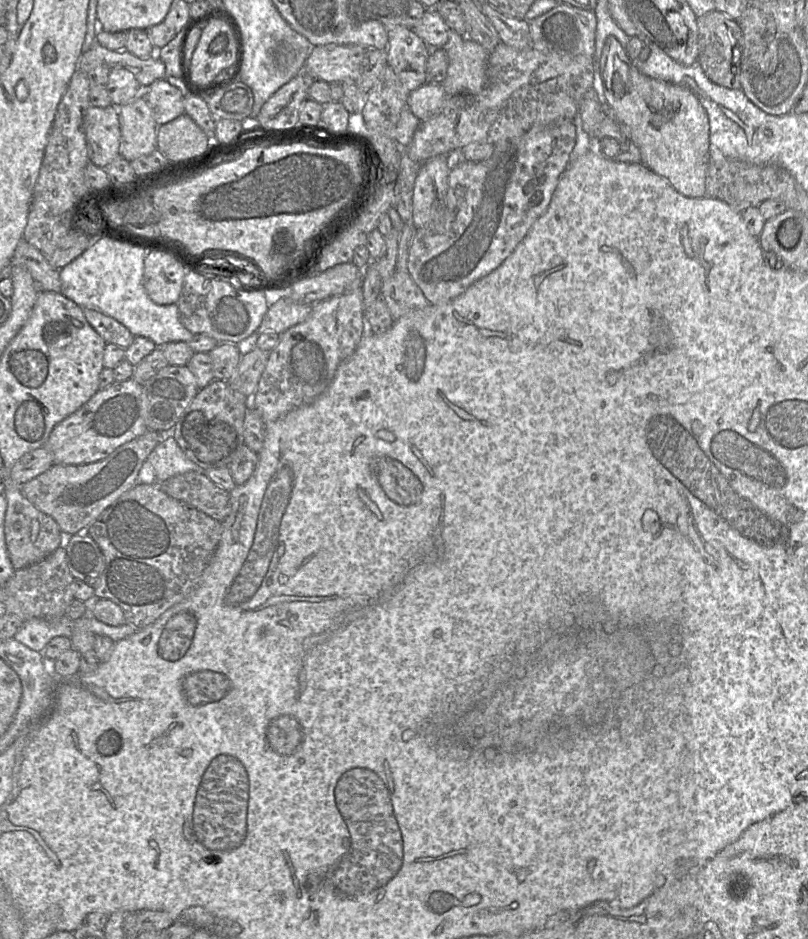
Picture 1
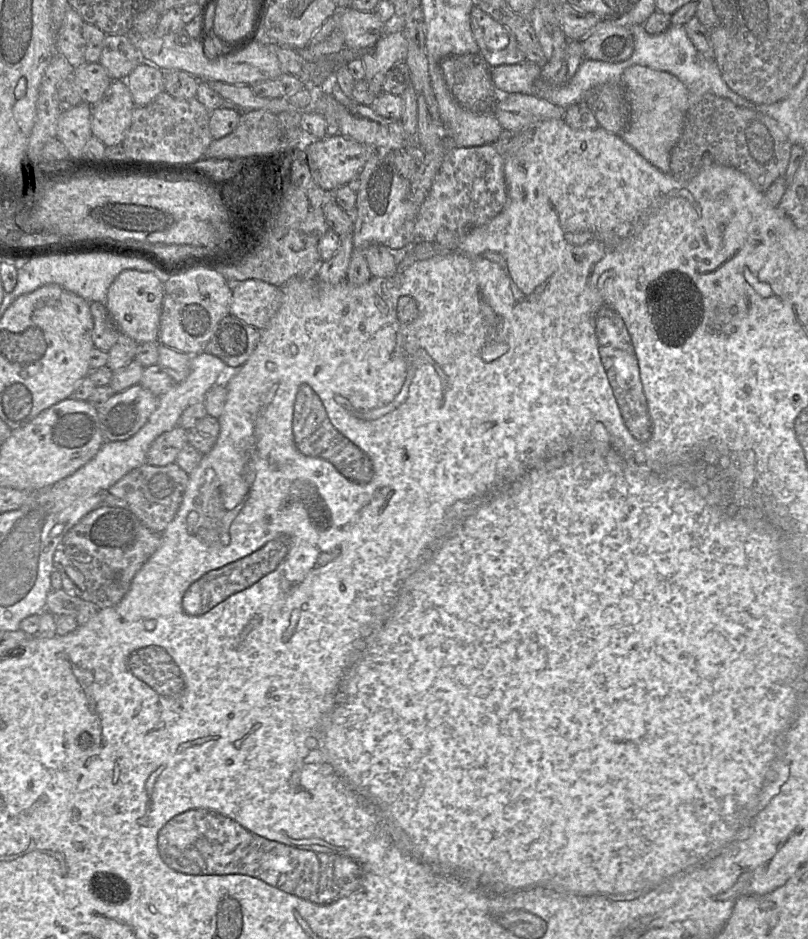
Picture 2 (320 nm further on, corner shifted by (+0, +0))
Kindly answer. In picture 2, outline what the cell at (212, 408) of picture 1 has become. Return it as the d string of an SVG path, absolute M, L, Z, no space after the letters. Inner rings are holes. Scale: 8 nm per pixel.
M175 426L151 443L147 451L147 464L166 466L175 463L178 453L187 445L189 445L187 430Z

